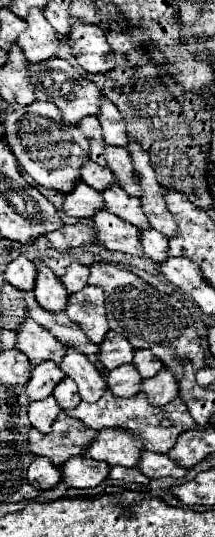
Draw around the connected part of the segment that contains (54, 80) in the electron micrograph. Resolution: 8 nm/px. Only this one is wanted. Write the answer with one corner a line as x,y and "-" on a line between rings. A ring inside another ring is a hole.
44,59
42,63
30,63
30,79
34,85
34,97
42,99
42,101
52,101
60,113
62,113
62,121
68,123
78,123
82,117
86,115
98,115
98,97
102,95
102,91
96,87
96,83
88,81
88,79
76,79
70,85
70,63
66,59

